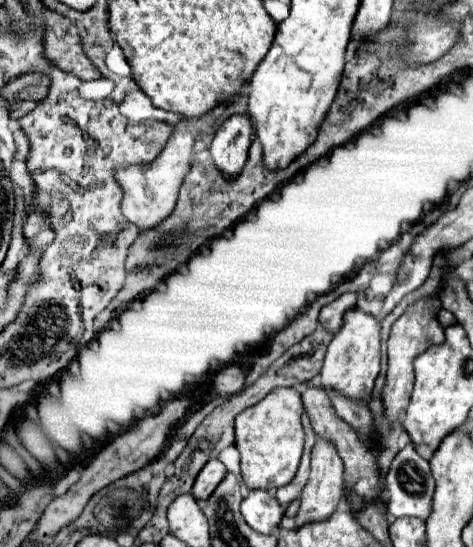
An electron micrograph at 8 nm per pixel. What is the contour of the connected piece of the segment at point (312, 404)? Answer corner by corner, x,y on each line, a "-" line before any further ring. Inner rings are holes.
304,382
306,388
302,388
302,402
304,402
304,410
312,422
312,428
316,434
320,436
326,436
330,438
336,448
338,448
338,454
340,458
344,460
344,478
346,478
346,488
348,490
354,490
356,494
360,494
366,502
374,500
376,494
380,492
380,478
378,478
378,464
376,464
376,458
374,454
370,452
370,448
362,442
362,438
356,434
356,430
352,430
348,426
348,422
344,422
340,416
336,416
336,410
332,408
330,404
330,398
328,394
314,386
312,382

